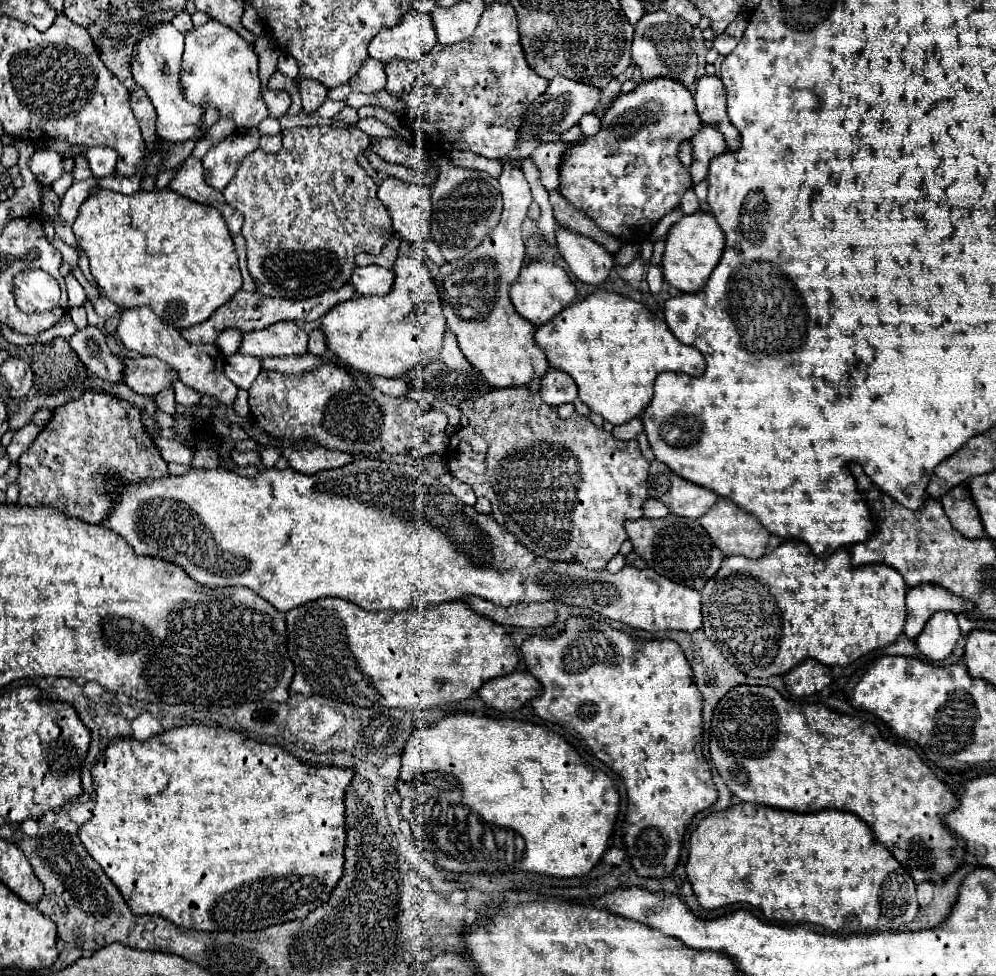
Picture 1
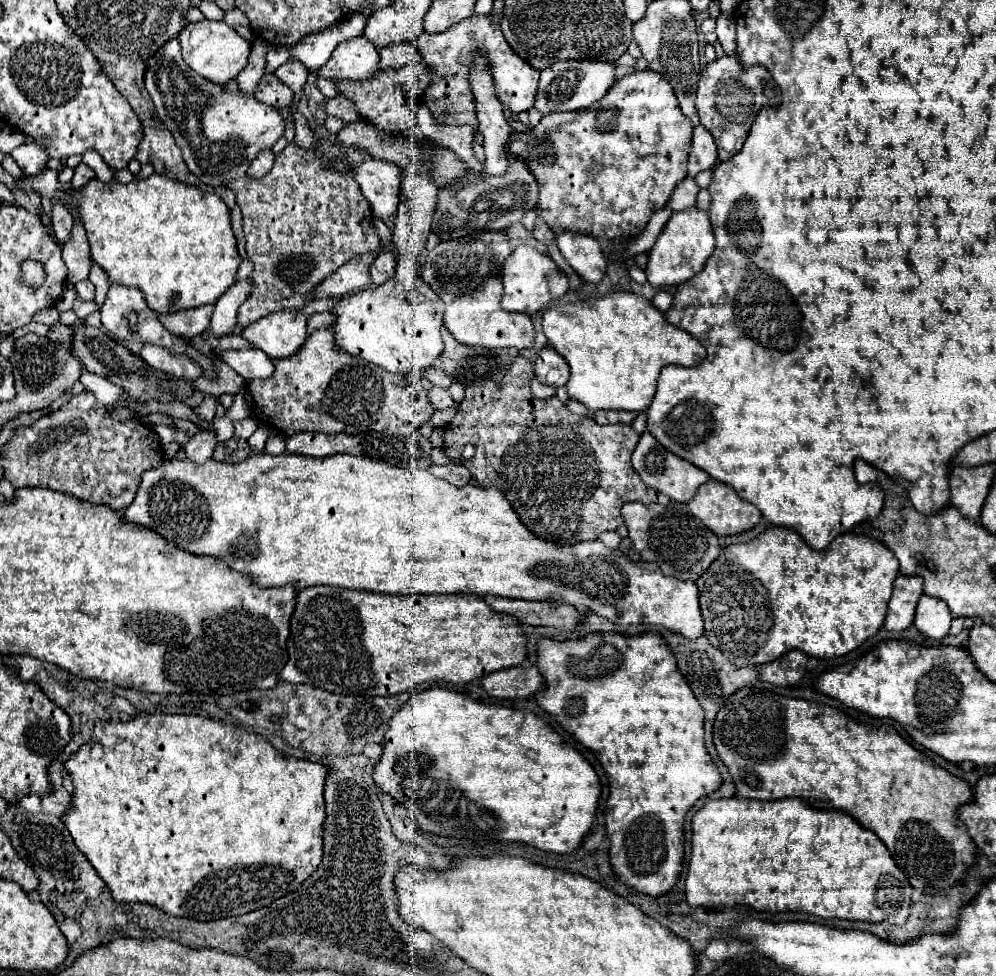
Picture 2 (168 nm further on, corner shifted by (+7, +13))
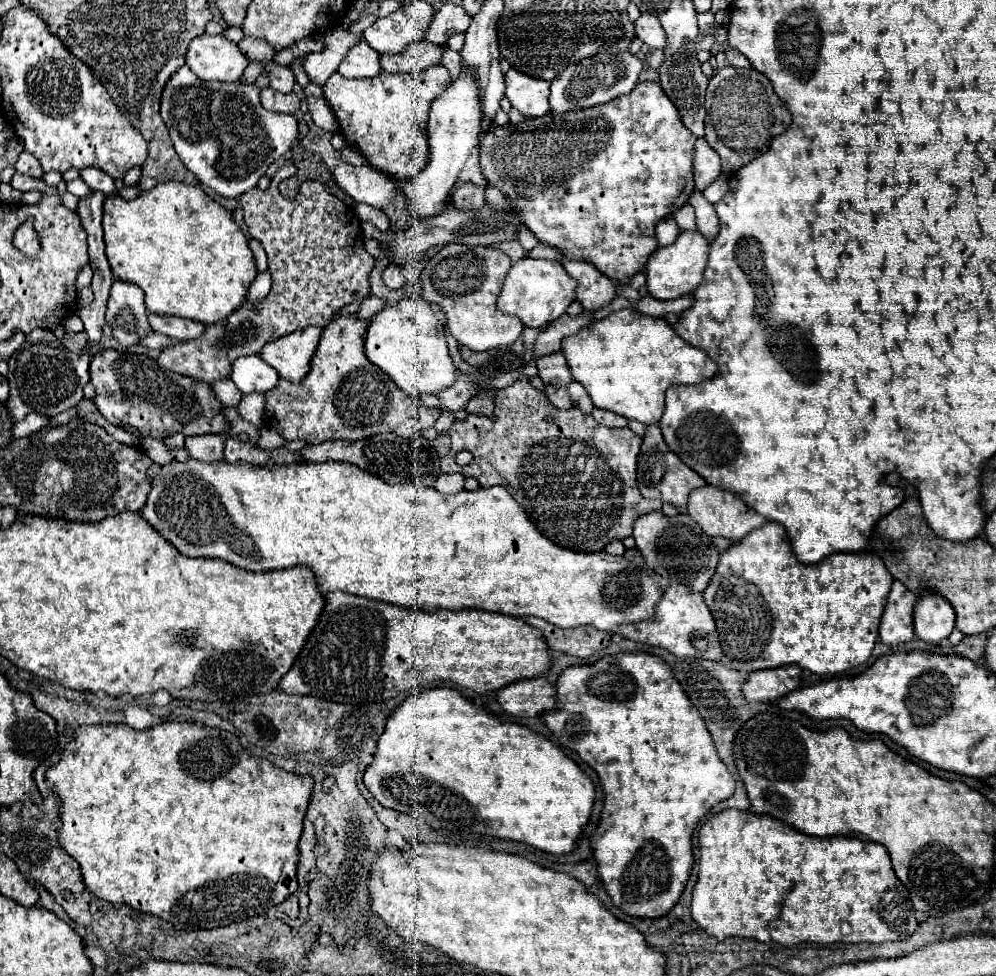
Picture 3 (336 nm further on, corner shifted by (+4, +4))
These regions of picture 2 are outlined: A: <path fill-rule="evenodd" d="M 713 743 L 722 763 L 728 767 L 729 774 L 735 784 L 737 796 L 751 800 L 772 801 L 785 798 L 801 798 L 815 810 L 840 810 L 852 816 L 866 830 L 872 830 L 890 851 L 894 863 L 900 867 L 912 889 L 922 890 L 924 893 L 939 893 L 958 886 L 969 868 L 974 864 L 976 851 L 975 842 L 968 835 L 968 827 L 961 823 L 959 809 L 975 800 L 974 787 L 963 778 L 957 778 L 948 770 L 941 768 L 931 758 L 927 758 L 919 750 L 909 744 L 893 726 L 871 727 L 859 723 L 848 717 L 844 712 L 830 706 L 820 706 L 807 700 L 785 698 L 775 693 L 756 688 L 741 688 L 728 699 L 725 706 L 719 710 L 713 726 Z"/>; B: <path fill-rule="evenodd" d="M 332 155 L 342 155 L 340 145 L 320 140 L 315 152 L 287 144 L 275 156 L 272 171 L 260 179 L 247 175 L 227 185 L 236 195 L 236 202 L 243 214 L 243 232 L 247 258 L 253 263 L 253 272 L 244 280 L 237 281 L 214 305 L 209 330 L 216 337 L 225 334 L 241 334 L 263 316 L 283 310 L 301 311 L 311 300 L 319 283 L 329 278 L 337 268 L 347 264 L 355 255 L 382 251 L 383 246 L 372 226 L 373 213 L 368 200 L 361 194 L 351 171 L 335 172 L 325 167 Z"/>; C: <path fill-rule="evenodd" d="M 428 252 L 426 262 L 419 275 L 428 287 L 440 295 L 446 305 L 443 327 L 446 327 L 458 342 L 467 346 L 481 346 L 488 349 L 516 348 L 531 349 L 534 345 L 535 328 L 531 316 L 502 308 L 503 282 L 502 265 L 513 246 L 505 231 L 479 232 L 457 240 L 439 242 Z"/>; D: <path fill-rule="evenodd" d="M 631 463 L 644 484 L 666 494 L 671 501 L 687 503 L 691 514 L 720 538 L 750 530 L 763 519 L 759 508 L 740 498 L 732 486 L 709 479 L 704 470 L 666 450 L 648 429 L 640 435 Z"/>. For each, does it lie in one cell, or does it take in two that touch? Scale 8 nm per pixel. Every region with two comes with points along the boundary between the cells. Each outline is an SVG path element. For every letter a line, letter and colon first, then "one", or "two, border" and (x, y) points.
A: one
B: two, border (249, 276), (254, 286), (248, 297), (237, 308), (236, 321), (231, 333)
C: one
D: two, border (709, 479), (695, 491), (687, 503)

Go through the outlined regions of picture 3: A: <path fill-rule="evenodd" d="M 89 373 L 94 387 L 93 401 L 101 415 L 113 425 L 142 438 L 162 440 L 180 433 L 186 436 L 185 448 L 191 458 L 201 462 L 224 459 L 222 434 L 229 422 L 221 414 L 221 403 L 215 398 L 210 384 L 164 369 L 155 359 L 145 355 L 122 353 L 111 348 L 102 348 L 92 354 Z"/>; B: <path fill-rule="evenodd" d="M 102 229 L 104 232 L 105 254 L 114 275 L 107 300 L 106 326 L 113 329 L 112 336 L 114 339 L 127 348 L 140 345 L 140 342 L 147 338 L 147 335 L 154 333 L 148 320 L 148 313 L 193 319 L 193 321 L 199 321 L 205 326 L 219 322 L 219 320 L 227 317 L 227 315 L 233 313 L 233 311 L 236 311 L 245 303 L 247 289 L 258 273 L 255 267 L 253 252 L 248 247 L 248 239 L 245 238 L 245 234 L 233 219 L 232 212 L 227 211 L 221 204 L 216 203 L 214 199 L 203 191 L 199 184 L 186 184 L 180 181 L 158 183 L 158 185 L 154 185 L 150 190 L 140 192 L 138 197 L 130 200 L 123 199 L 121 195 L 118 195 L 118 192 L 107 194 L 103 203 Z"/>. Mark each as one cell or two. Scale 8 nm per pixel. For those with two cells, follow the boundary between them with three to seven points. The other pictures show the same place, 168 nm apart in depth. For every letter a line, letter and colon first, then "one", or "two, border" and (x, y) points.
A: two, border (221, 434), (211, 432), (186, 437)
B: two, border (114, 279), (132, 282), (138, 286), (143, 292), (148, 312)

